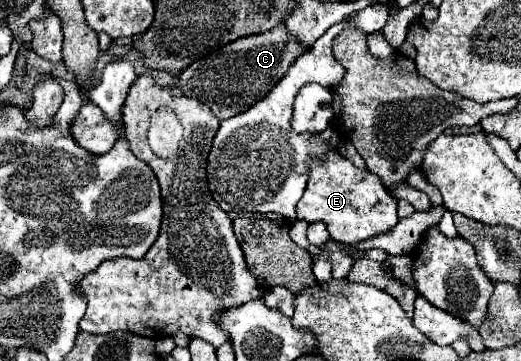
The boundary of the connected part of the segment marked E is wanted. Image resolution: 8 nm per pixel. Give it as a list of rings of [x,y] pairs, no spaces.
[[[327,151],[323,159],[311,159],[307,189],[297,203],[297,219],[307,223],[323,221],[331,239],[339,243],[359,243],[371,239],[387,233],[399,221],[397,199],[391,197],[381,179],[367,169],[357,169],[337,151]]]

